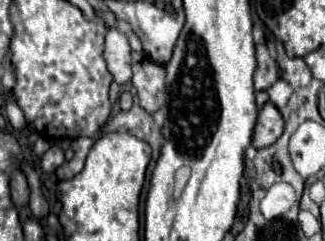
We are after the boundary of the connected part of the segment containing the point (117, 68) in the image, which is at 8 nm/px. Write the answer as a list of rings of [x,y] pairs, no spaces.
[[[110,29],[106,33],[106,49],[104,49],[104,59],[108,63],[108,71],[112,73],[114,81],[118,85],[124,85],[126,81],[132,79],[130,71],[130,43],[124,33],[118,29]]]

